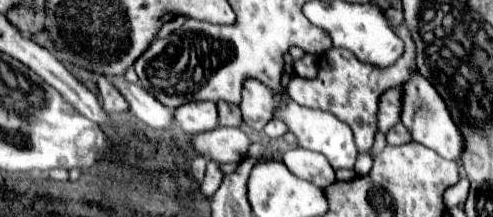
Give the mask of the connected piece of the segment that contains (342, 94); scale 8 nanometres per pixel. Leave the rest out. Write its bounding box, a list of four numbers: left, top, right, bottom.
[287,24,415,152]

